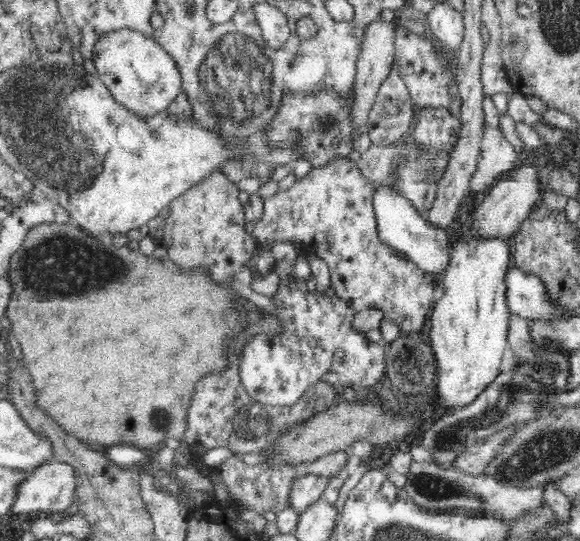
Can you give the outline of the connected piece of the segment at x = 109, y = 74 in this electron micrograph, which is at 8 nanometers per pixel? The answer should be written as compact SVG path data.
M130 29L109 32L97 43L92 60L96 74L114 99L140 117L165 111L182 91L177 61L153 37L142 32Z

